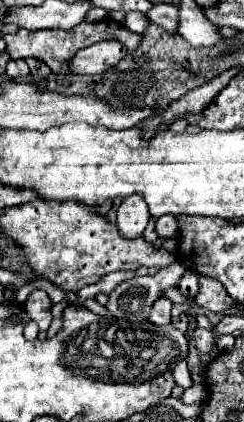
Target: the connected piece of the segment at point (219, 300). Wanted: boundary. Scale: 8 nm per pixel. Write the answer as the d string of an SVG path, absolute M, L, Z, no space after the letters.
M198 277L200 279L200 291L198 295L194 297L196 303L212 313L220 313L226 309L226 299L228 299L228 293L226 289L222 287L220 281L214 281L214 279L208 279L208 277Z

